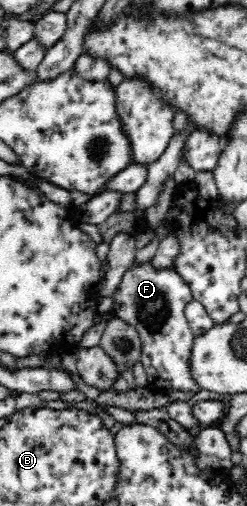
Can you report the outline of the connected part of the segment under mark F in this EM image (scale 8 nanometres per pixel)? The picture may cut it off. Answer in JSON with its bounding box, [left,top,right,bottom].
[110,261,201,394]

